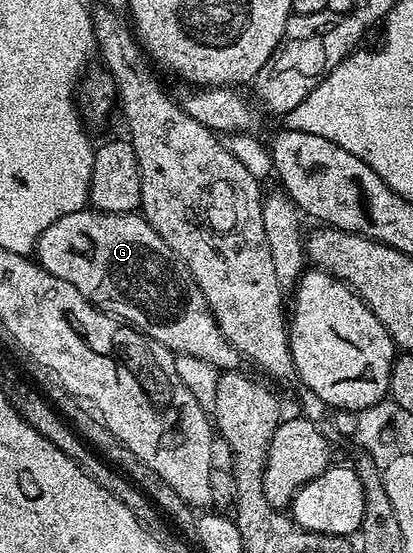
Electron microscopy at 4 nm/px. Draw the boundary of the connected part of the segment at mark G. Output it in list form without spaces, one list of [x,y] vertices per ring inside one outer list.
[[[97,210],[66,214],[40,235],[34,249],[34,259],[41,268],[54,274],[54,278],[70,282],[70,286],[74,286],[74,290],[78,290],[78,294],[86,297],[95,308],[123,320],[131,328],[137,328],[143,336],[154,338],[154,342],[162,342],[162,346],[169,348],[172,353],[202,358],[202,362],[208,362],[218,370],[236,370],[241,367],[240,351],[222,334],[188,267],[176,259],[170,246],[162,242],[160,235],[148,225],[143,215]]]

